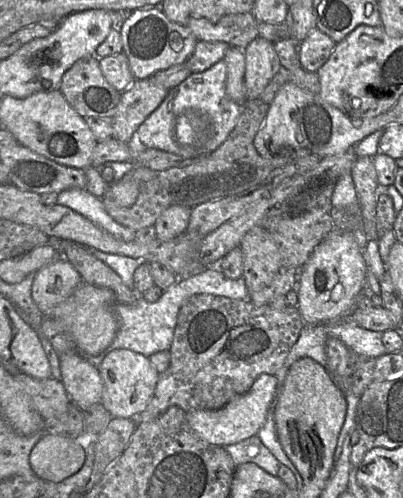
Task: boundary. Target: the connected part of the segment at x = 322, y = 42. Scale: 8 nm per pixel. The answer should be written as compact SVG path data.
M311 30L298 44L300 65L310 72L317 72L329 59L335 46L336 43L321 30Z

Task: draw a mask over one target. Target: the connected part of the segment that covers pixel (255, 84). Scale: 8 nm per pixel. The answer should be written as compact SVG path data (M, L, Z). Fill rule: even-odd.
M256 37L245 49L245 87L247 100L259 99L265 87L282 66L274 44Z

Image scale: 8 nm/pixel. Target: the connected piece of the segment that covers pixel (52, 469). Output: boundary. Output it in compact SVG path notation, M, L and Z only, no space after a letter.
M45 433L33 447L29 461L40 479L61 482L81 469L85 457L83 440Z

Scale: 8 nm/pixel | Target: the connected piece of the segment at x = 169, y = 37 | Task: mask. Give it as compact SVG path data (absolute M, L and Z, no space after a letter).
M145 7L128 13L118 29L121 36L122 53L129 61L135 80L149 78L171 66L185 63L198 41L186 25L171 21L160 7Z

